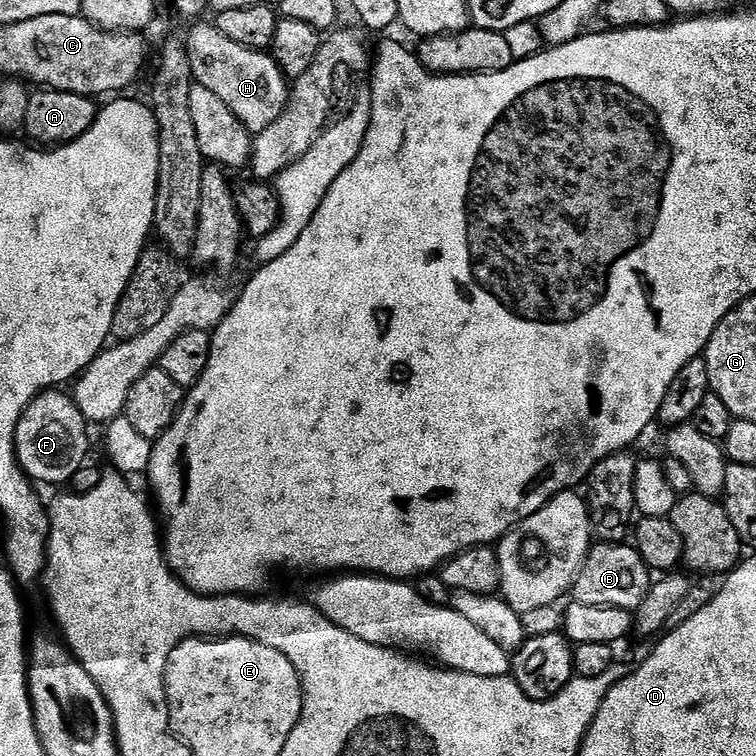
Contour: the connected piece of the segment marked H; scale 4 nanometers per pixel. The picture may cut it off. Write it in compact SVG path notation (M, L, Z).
M193 23L192 33L186 36L193 81L222 98L234 118L238 118L248 132L255 134L266 130L266 126L278 119L288 105L290 84L284 71L267 51L259 52L242 46L226 38L226 34L222 34L215 23L204 23Z

